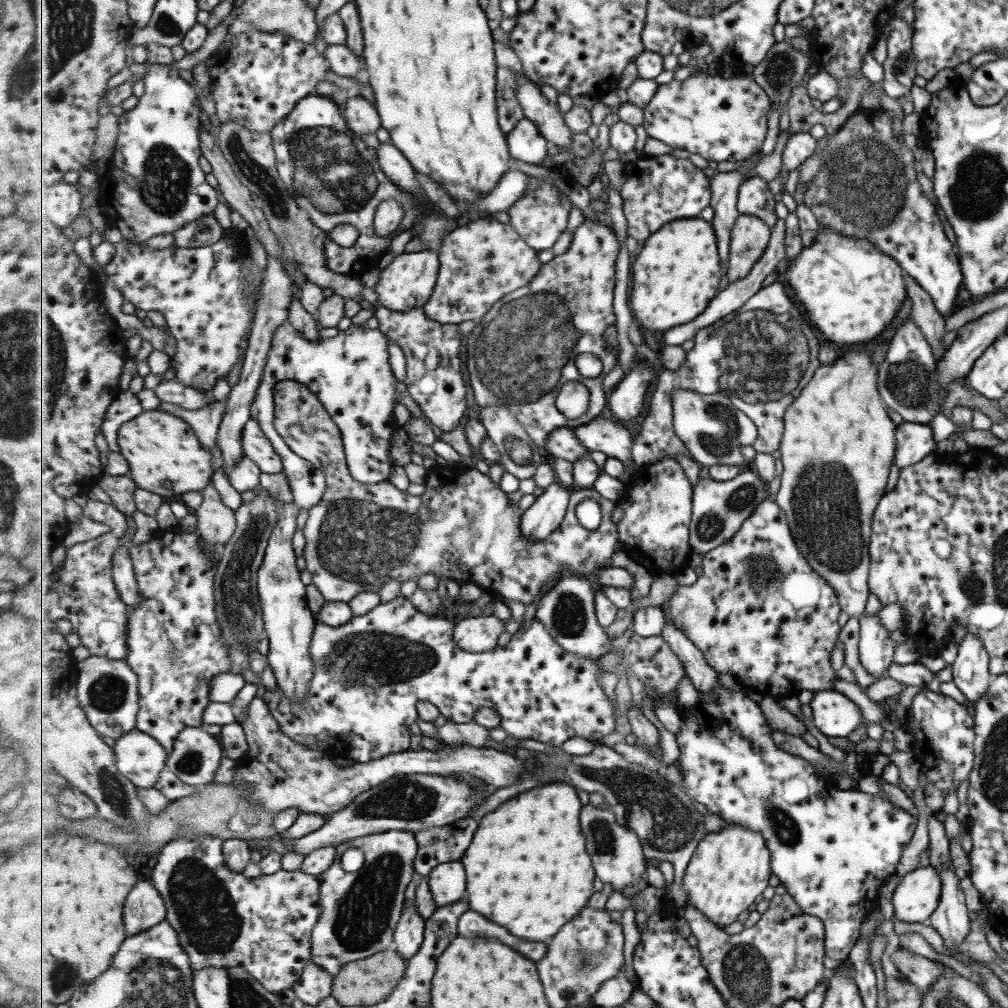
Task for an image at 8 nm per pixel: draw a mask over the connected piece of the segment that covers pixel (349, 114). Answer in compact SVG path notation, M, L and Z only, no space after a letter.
M360 95L350 96L346 101L345 110L348 128L358 136L373 134L382 127L382 118L375 103L363 99Z

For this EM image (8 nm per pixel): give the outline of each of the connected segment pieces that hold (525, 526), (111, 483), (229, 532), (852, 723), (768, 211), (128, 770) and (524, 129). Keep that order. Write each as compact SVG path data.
M553 484L535 498L535 502L523 513L522 529L525 540L547 540L566 517L570 503L569 490Z
M106 476L99 484L111 499L114 505L127 514L137 512L135 493L137 491L137 484L129 478L129 476Z
M212 485L201 492L204 501L196 509L197 529L200 539L215 545L226 545L237 530L235 510L228 508L221 502L217 488Z
M817 691L813 693L808 705L815 728L826 737L845 738L862 721L859 707L840 692Z
M758 176L748 178L741 185L738 209L741 215L758 216L773 229L779 220L776 204L779 195L769 190L769 184Z
M138 728L116 739L114 751L118 769L137 787L151 788L163 769L167 769L167 749Z
M525 117L518 122L515 130L507 134L508 145L512 158L527 164L548 166L547 139L539 130L538 124Z

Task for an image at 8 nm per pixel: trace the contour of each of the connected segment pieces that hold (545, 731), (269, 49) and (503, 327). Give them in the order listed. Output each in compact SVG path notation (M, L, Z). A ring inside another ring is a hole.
M399 595L391 602L381 603L373 610L370 610L363 616L355 615L347 624L343 626L332 627L321 622L317 623L314 630L314 638L310 644L311 656L314 657L314 675L309 686L309 694L306 701L289 698L284 690L280 687L277 690L271 690L264 694L264 701L267 703L269 710L274 714L278 720L280 730L287 736L291 736L299 744L315 749L316 746L324 744L330 750L327 757L334 756L348 756L356 763L368 763L372 760L383 758L384 756L394 755L400 752L405 752L411 748L411 734L409 734L409 726L417 722L417 705L423 700L432 702L440 708L442 714L448 719L454 720L458 723L467 723L474 720L475 713L481 707L489 707L496 710L502 718L500 727L506 731L506 734L513 738L524 739L530 738L552 745L555 749L563 746L567 740L581 736L596 745L601 745L603 738L615 732L615 706L611 702L611 698L607 696L605 688L599 682L599 674L603 671L603 666L597 659L588 659L573 654L565 650L551 635L547 627L534 616L530 620L521 621L518 631L512 635L511 640L504 647L497 646L490 651L485 652L467 652L463 650L454 639L455 623L451 619L440 618L437 616L430 617L429 615L419 612L417 608L413 607L410 600Z
M259 29L235 38L229 35L206 62L210 72L215 72L210 92L220 122L238 122L251 132L272 132L301 99L315 94L315 88L327 80L327 72L332 72L327 56L312 44L287 33Z
M584 219L584 221L576 228L573 232L573 240L568 248L562 255L557 255L551 259L548 263L545 263L541 270L530 280L525 286L519 287L515 292L506 294L498 300L492 307L491 310L486 314L483 320L479 320L477 325L468 334L463 342L466 344L466 367L468 368L468 374L470 375L470 384L473 388L474 397L479 407L485 409L485 407L507 407L515 419L525 427L525 431L529 433L531 439L542 448L547 446L548 436L551 432L560 429L561 427L575 428L583 426L585 424L589 425L593 420L601 417L601 412L608 408L609 392L603 388L603 377L605 374L609 374L618 364L617 356L619 356L619 336L617 336L617 316L615 316L615 308L613 308L613 294L615 294L615 264L617 264L617 256L619 256L619 250L621 250L621 240L619 236L615 234L615 230L607 224L601 223L597 220ZM580 354L595 354L603 360L604 371L602 376L597 378L584 378L582 374L578 371L578 366L576 366L575 359ZM571 381L581 381L583 384L587 385L590 390L590 408L586 414L583 414L581 418L569 419L562 415L562 413L557 409L557 396L564 384Z

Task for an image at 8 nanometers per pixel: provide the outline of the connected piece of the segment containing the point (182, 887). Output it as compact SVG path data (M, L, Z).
M178 836L161 850L148 879L166 901L166 920L178 930L179 941L189 953L195 971L207 967L243 967L271 992L293 989L313 959L312 932L323 914L321 882L301 869L281 869L275 874L262 875L258 881L245 877L227 866L223 843L218 836Z

